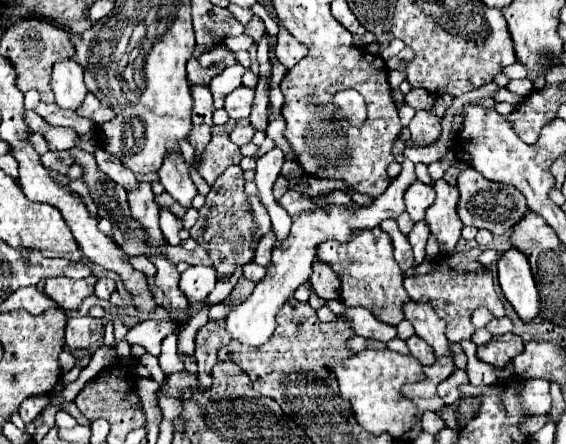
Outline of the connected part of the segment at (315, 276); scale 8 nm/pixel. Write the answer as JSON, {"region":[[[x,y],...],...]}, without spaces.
{"region":[[[316,261],[314,263],[314,273],[312,273],[312,289],[318,297],[330,301],[330,299],[338,299],[338,291],[340,291],[340,279],[334,273],[334,269],[328,263]]]}

